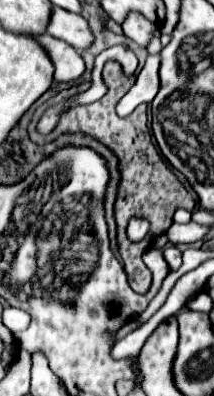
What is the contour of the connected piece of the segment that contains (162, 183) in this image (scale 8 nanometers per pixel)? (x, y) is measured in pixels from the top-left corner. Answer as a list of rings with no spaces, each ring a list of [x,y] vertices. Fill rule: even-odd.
[[[107,63],[107,67],[103,69],[103,81],[105,85],[109,87],[107,95],[103,99],[99,99],[97,103],[91,103],[91,105],[83,105],[83,107],[77,107],[73,111],[69,111],[67,115],[63,115],[63,119],[59,121],[57,129],[51,133],[51,135],[39,135],[35,131],[35,125],[41,117],[41,113],[75,95],[75,93],[81,93],[85,91],[89,85],[87,83],[77,83],[77,85],[71,85],[69,89],[63,89],[59,91],[57,95],[53,95],[49,101],[45,101],[41,107],[35,109],[33,117],[31,117],[31,123],[29,123],[29,139],[37,145],[45,145],[45,143],[51,143],[55,141],[59,135],[65,135],[65,133],[87,133],[91,135],[93,139],[97,139],[99,143],[107,145],[119,159],[119,187],[117,187],[117,199],[115,199],[115,221],[117,221],[117,249],[119,249],[119,255],[121,255],[121,263],[127,271],[127,279],[129,279],[129,285],[131,287],[149,287],[151,285],[151,273],[149,269],[145,267],[141,255],[147,251],[147,247],[151,247],[151,241],[153,237],[157,235],[163,235],[171,223],[173,223],[173,213],[175,209],[179,207],[187,207],[187,211],[193,211],[195,207],[195,201],[191,197],[191,193],[185,189],[185,185],[177,179],[177,175],[167,167],[167,163],[161,159],[161,155],[157,153],[153,141],[151,141],[151,133],[149,133],[149,127],[147,127],[147,105],[139,105],[129,117],[121,119],[117,117],[115,113],[115,105],[119,103],[119,99],[131,89],[135,77],[125,77],[121,67],[117,63]],[[131,217],[141,217],[141,219],[147,219],[151,223],[151,229],[149,229],[149,235],[145,239],[141,239],[139,243],[133,243],[129,241],[125,229],[127,229],[127,223]]]

